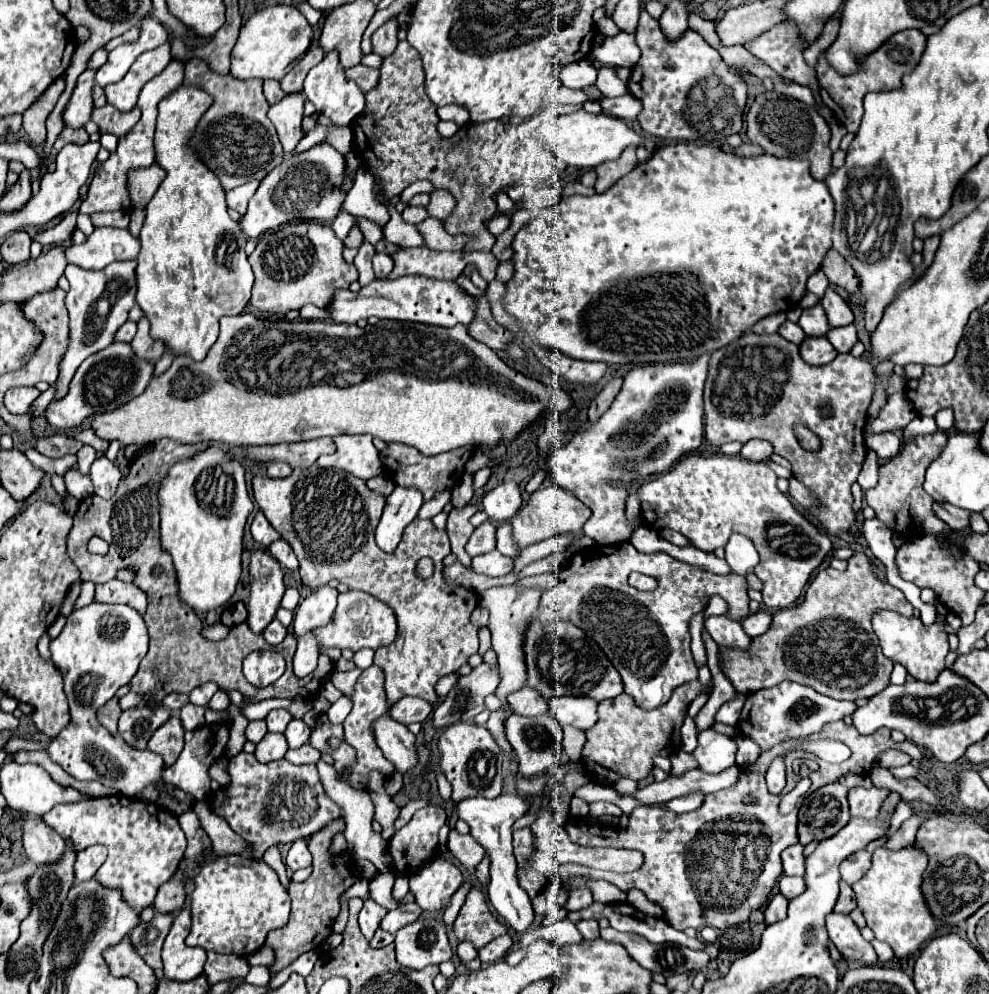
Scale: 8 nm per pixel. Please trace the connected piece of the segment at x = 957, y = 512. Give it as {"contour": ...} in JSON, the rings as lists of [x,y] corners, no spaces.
{"contour":[[[933,504],[933,512],[937,514],[937,518],[941,518],[949,528],[953,530],[963,530],[969,526],[969,510],[961,510],[955,506],[945,506],[945,504]]]}

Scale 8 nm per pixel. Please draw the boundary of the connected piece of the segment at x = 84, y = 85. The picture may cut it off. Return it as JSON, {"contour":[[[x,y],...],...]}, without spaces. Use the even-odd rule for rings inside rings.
{"contour":[[[85,70],[75,86],[75,92],[63,112],[63,120],[71,128],[81,128],[91,120],[93,112],[93,86],[95,86],[95,70]]]}

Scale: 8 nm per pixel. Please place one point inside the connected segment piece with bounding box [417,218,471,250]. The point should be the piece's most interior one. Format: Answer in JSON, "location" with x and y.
{"location":[436,237]}

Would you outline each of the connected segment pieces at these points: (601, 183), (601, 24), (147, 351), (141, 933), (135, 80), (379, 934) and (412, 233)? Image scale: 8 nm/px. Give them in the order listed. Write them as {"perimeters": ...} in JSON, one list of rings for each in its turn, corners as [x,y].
{"perimeters":[[[[633,144],[629,146],[621,158],[613,160],[613,162],[605,162],[601,166],[597,166],[597,184],[595,184],[595,190],[597,192],[605,192],[609,190],[619,178],[623,178],[625,174],[629,174],[639,162],[637,162],[637,156],[635,156],[635,150],[639,148],[639,144]]],[[[604,16],[598,22],[596,22],[597,31],[606,37],[615,36],[620,32],[620,29],[613,22],[610,17]]],[[[145,316],[139,320],[139,330],[137,330],[137,336],[133,338],[131,346],[135,348],[135,352],[141,358],[147,358],[147,360],[157,360],[165,354],[165,346],[161,346],[161,342],[157,342],[155,338],[151,338],[149,320]]],[[[157,912],[149,922],[141,922],[133,932],[131,932],[131,942],[139,956],[155,970],[159,972],[161,966],[161,946],[163,940],[169,932],[169,926],[173,922],[171,914],[161,914]]],[[[163,44],[151,52],[143,52],[117,84],[109,84],[105,88],[107,102],[113,104],[121,112],[129,112],[131,108],[135,108],[141,88],[153,76],[161,74],[165,70],[165,66],[171,62],[169,52],[171,52],[169,44]]],[[[377,930],[375,932],[375,936],[373,936],[373,940],[369,942],[371,944],[371,948],[383,948],[383,946],[387,946],[387,944],[391,944],[395,940],[395,936],[393,934],[389,934],[389,932],[385,932],[385,930]]],[[[389,206],[391,220],[385,224],[385,240],[395,242],[399,248],[409,248],[409,246],[423,246],[421,234],[415,230],[415,226],[403,222],[401,212],[395,210],[395,206]]]]}

